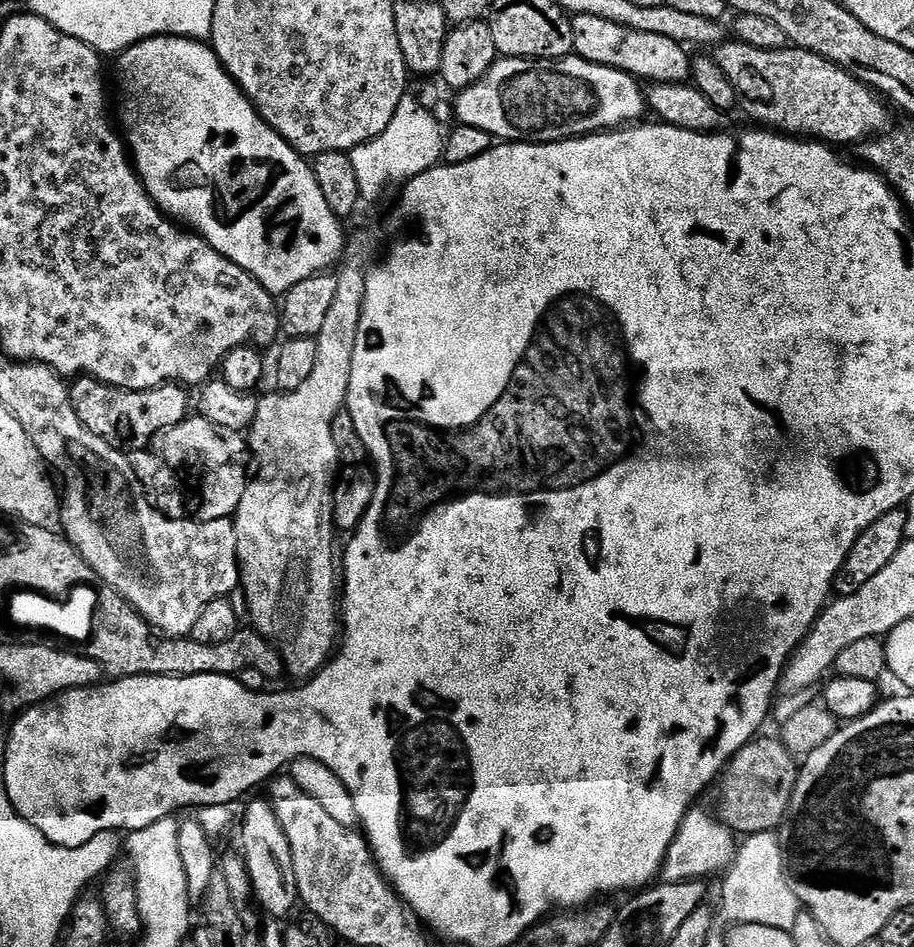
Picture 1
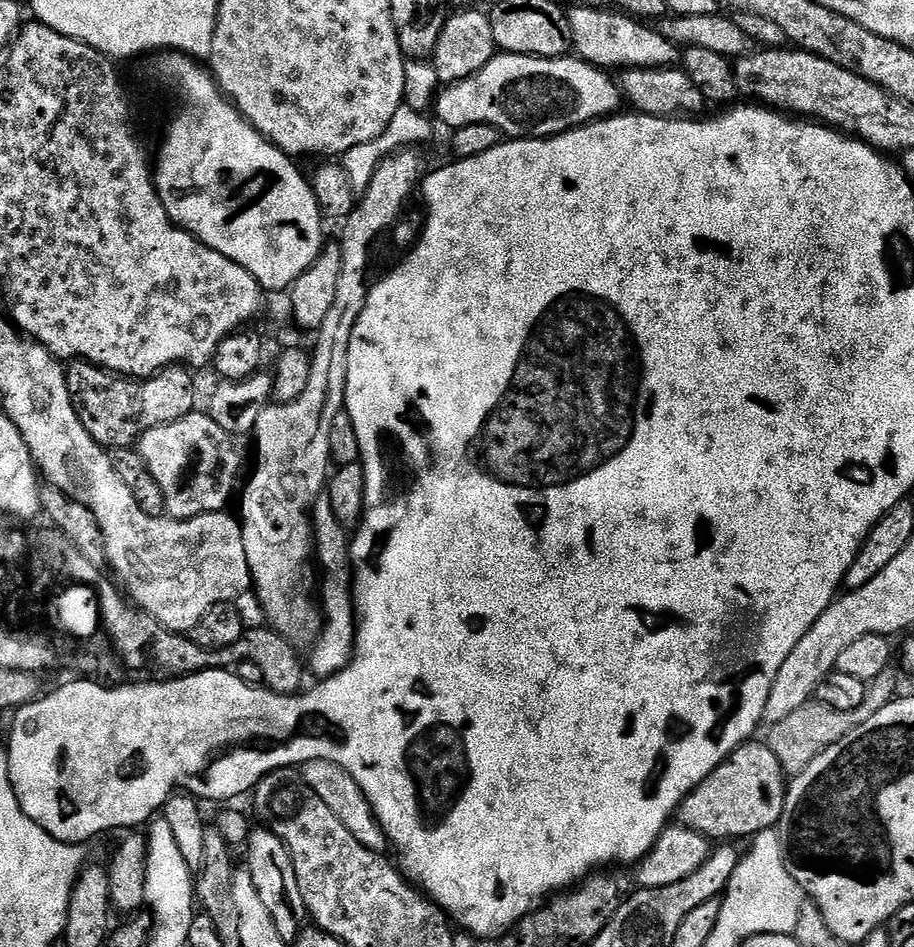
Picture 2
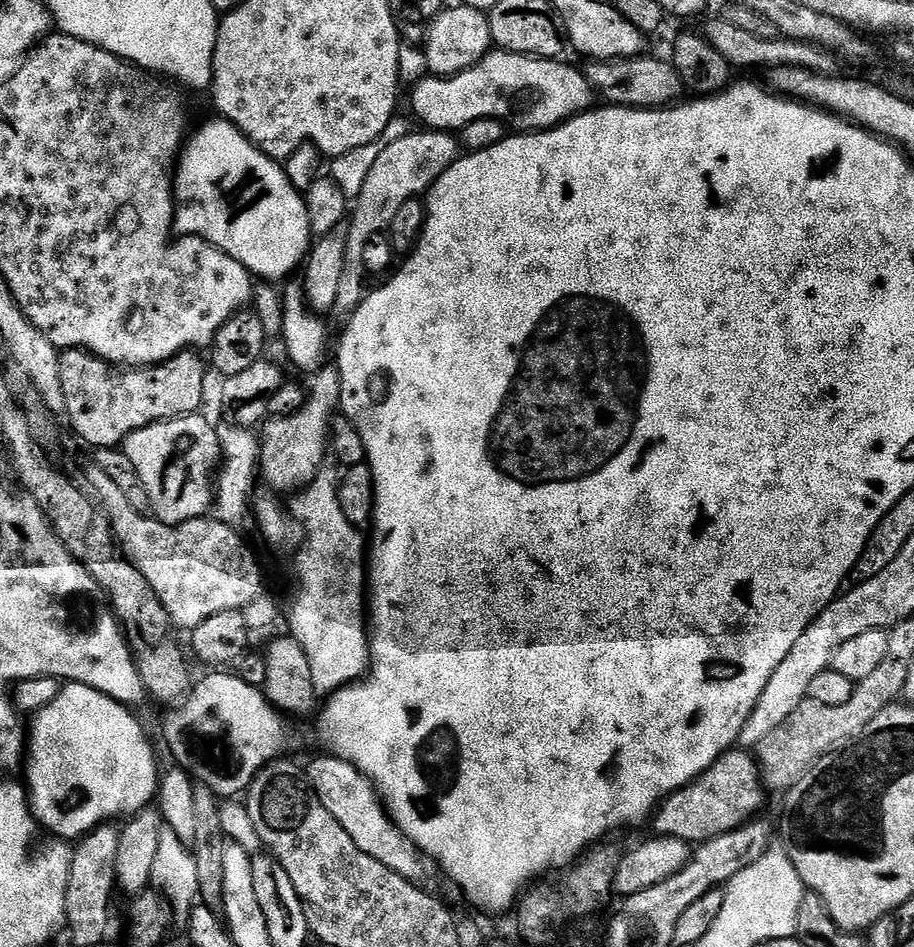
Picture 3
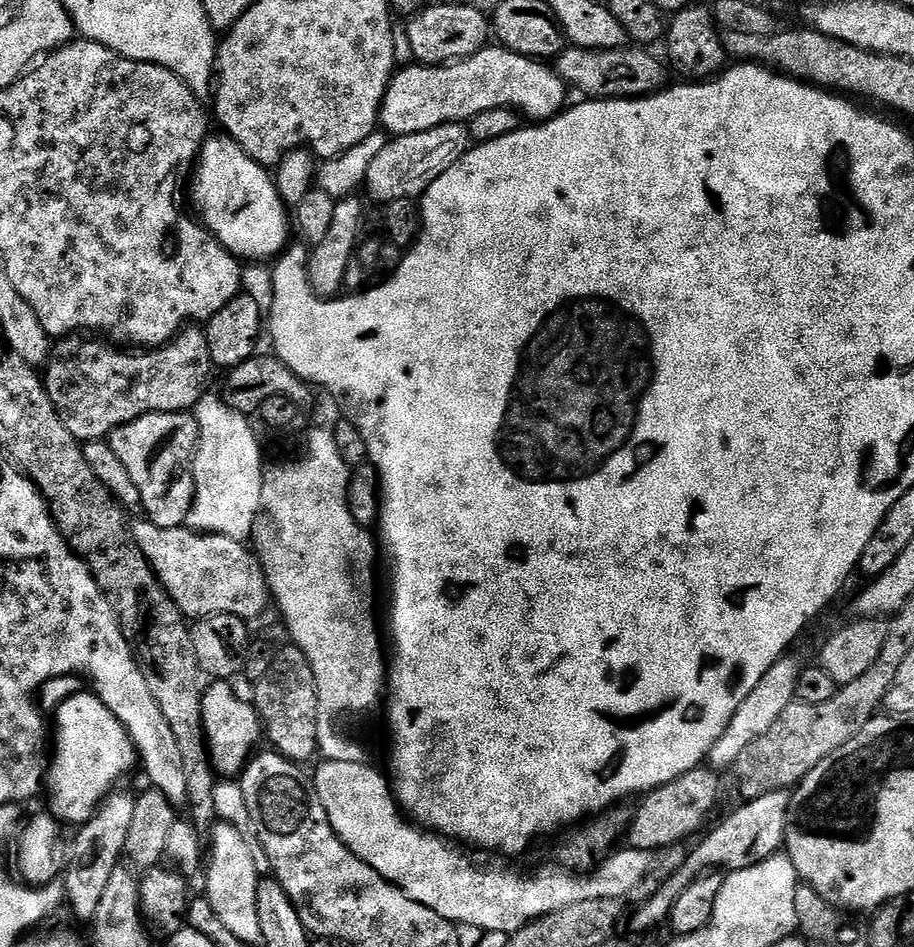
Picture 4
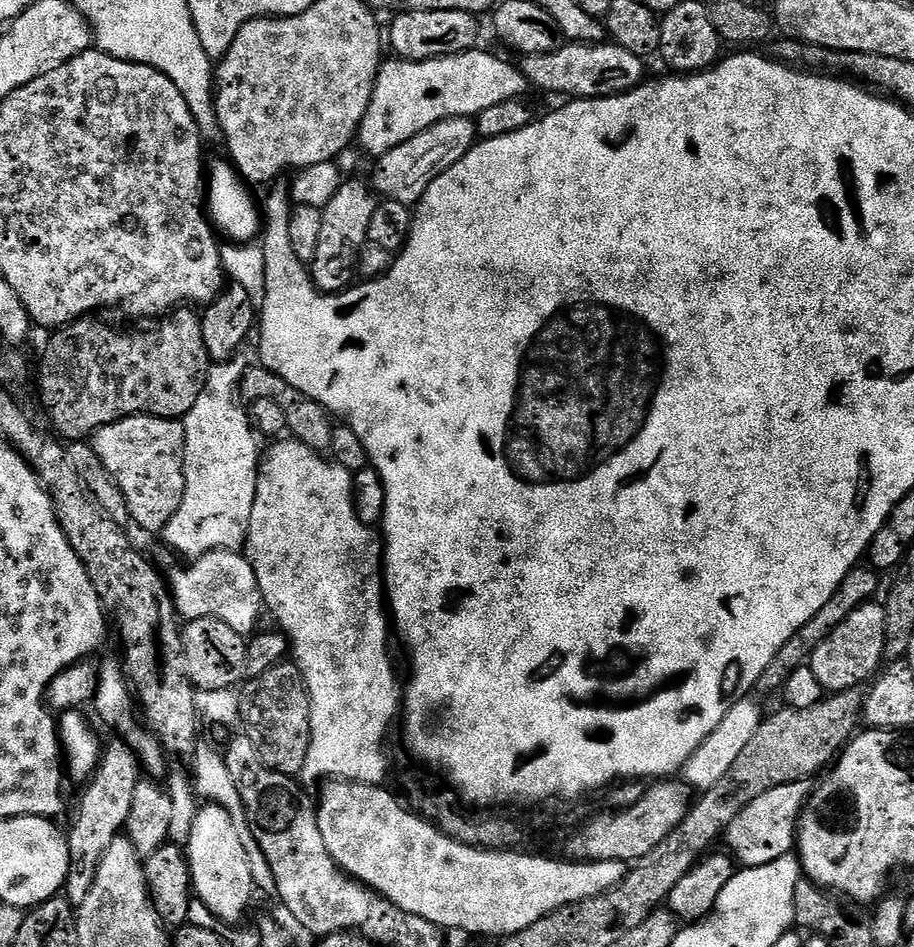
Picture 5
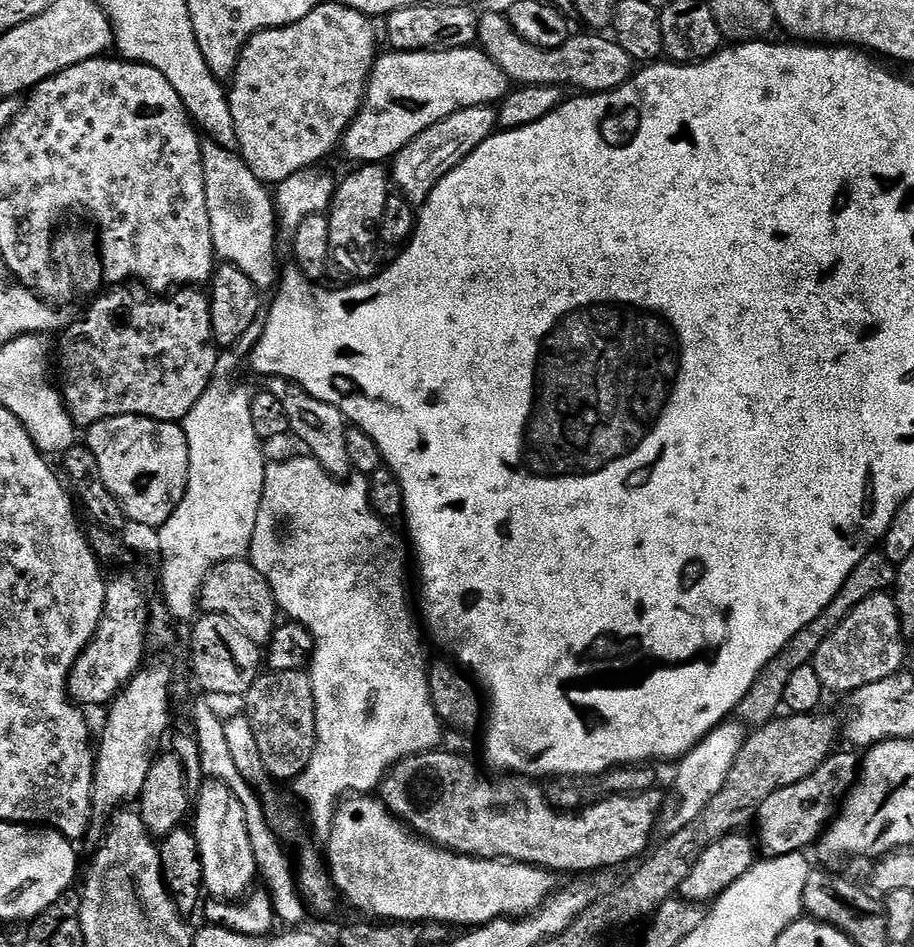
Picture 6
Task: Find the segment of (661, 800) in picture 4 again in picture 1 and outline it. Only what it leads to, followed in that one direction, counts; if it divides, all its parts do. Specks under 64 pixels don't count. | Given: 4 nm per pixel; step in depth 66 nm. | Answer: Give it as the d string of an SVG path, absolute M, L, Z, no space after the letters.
M757 738L751 740L746 747L742 750L738 750L736 757L729 762L727 768L724 769L722 775L718 780L718 788L720 784L720 812L718 811L718 819L723 822L728 828L731 828L733 833L741 834L745 837L753 836L759 832L776 832L780 825L784 823L784 818L788 814L788 807L792 801L792 795L794 794L794 786L796 785L796 779L800 776L800 769L798 767L797 757L792 755L790 751L783 742L783 739L776 738L776 740L763 740L763 738Z

